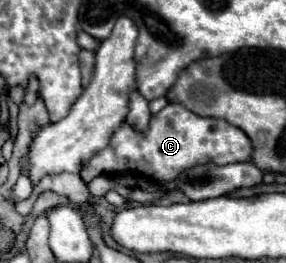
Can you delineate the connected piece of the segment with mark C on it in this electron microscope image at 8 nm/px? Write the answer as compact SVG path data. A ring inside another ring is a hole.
M168 103L162 111L150 117L148 129L144 133L132 129L132 125L124 121L110 137L108 145L100 149L100 153L94 153L92 161L80 167L80 177L84 183L90 183L100 175L114 177L122 171L134 171L150 181L164 183L180 177L180 171L192 169L192 165L206 165L208 161L214 165L252 161L252 141L242 129L230 125L224 119L200 117L180 103Z

